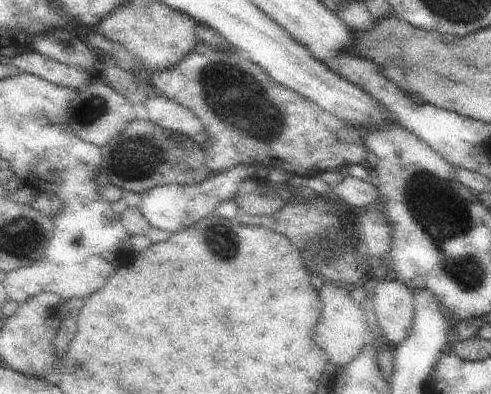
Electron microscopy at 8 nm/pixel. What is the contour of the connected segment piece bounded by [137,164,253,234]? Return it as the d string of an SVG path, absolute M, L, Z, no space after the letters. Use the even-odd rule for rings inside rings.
M239 164L229 171L215 172L201 183L194 183L193 185L170 183L154 187L147 193L141 194L142 201L137 207L148 219L151 226L176 234L194 226L199 220L211 217L221 204L234 201L242 182L252 174L252 167Z

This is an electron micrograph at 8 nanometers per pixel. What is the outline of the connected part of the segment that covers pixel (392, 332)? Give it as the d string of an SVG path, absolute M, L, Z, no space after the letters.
M386 278L373 283L375 291L373 300L375 315L392 347L397 347L411 333L415 304L413 292L398 280Z

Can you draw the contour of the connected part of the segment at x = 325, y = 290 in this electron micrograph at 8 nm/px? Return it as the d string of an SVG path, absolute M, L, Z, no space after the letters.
M325 283L320 292L321 312L320 324L314 334L314 342L326 352L327 357L339 367L348 367L349 364L363 351L366 344L366 334L370 332L367 320L360 305L350 291L344 287L338 287L335 283Z

